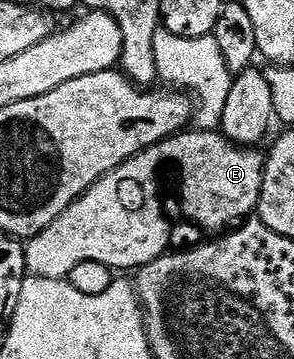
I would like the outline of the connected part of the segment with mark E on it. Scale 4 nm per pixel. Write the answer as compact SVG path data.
M194 128L172 138L165 138L163 142L150 146L143 154L130 158L123 166L116 167L112 173L105 174L68 209L60 212L60 216L56 216L56 220L52 220L52 224L48 224L44 232L29 239L25 243L27 271L35 278L66 280L69 279L72 268L76 268L76 264L84 264L84 260L96 260L115 272L137 272L143 266L152 264L152 260L161 258L171 249L170 226L162 215L162 202L158 199L158 169L165 162L175 162L182 173L182 210L196 225L203 226L206 230L218 230L221 226L229 227L253 215L258 208L264 165L263 155L258 155L258 152L254 148L235 146L221 132L212 130Z

